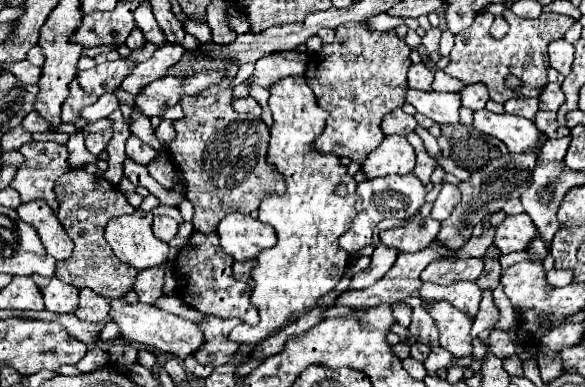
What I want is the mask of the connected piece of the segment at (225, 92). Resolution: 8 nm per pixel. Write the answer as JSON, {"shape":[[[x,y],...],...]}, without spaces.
{"shape":[[[204,62],[192,64],[180,72],[180,76],[190,76],[202,70],[226,70],[228,76],[222,84],[206,88],[200,96],[184,96],[180,106],[184,116],[174,120],[176,138],[168,144],[168,156],[176,172],[184,178],[186,200],[194,206],[192,224],[198,232],[216,232],[216,224],[232,214],[250,214],[258,210],[264,196],[274,196],[284,192],[284,176],[276,172],[266,162],[270,130],[256,116],[238,114],[232,108],[232,88],[230,80],[238,74],[238,64],[228,62]]]}

